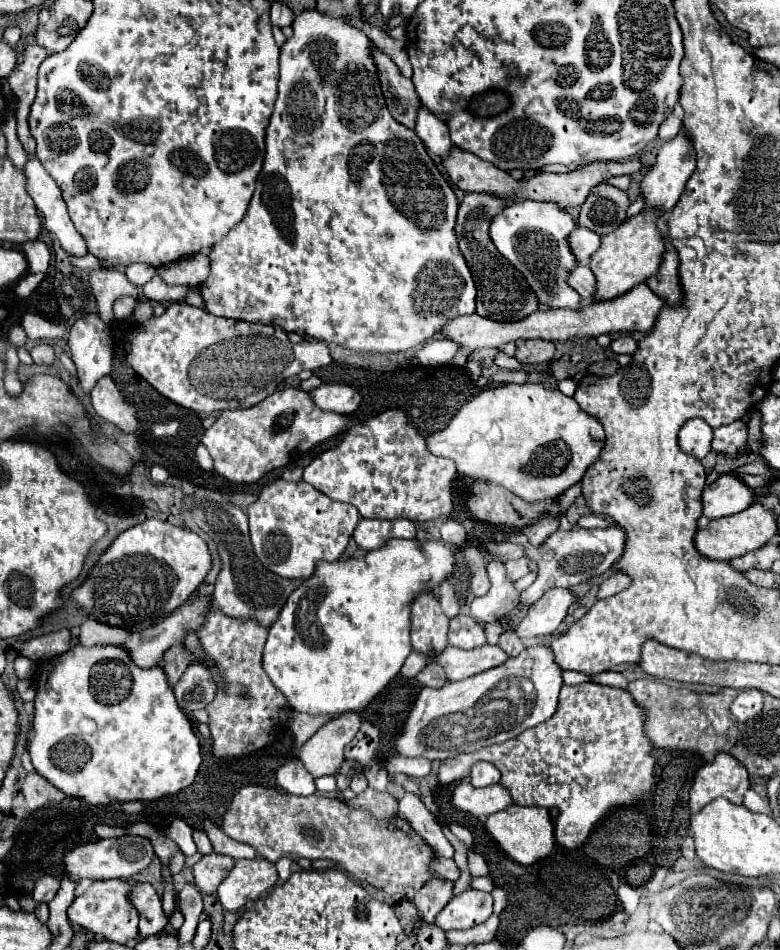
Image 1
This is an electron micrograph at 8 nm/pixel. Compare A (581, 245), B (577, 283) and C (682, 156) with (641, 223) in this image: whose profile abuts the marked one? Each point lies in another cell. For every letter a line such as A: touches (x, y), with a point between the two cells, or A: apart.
A: touches (595, 251)
B: touches (595, 279)
C: touches (655, 207)

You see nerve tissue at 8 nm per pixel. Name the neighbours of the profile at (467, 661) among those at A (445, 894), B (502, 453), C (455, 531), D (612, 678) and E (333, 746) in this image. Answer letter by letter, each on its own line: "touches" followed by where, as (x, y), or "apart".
A: apart
B: apart
C: apart
D: apart
E: apart

